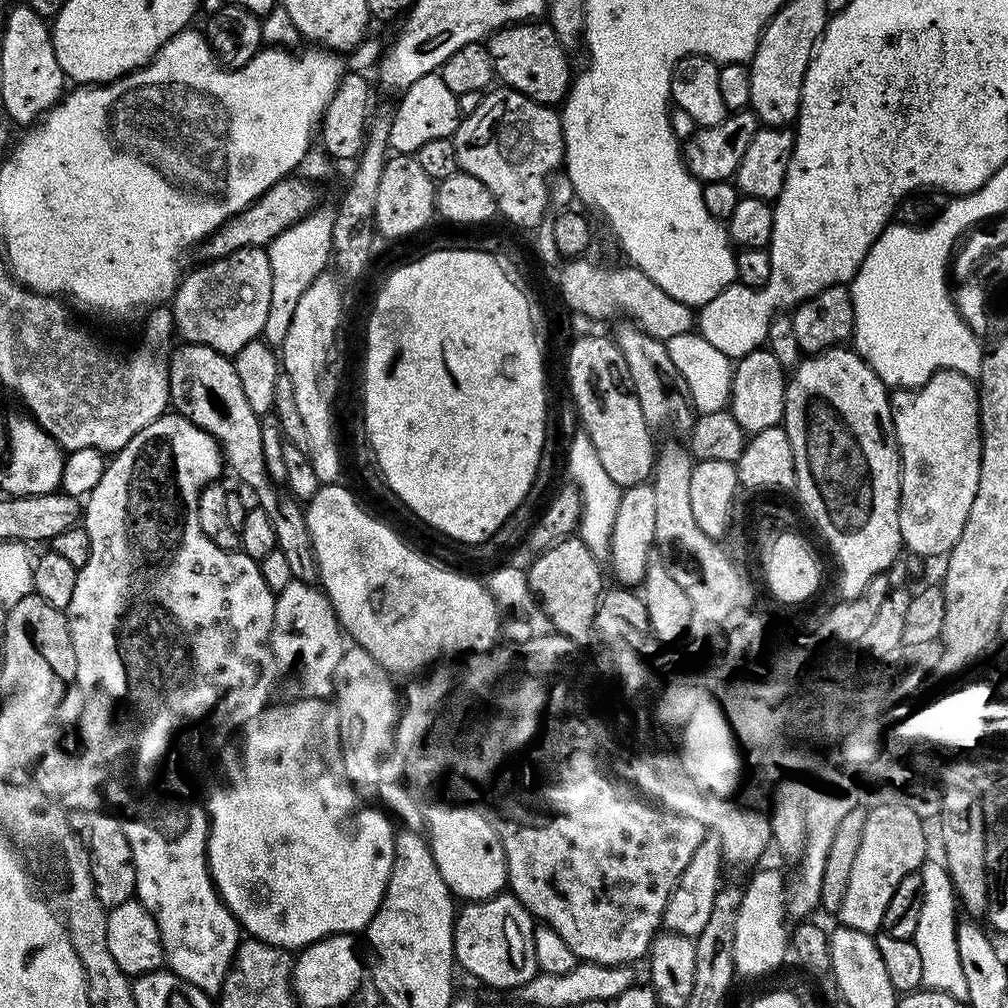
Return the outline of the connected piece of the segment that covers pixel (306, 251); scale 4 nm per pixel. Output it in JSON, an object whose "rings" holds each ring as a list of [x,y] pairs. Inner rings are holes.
{"rings":[[[317,207],[309,216],[303,216],[297,224],[282,230],[266,246],[272,271],[272,289],[270,290],[270,314],[266,314],[266,326],[262,333],[265,344],[283,345],[286,330],[290,330],[290,318],[294,318],[294,309],[298,307],[298,298],[329,267],[332,255],[332,235],[334,234],[335,211],[331,207]]]}

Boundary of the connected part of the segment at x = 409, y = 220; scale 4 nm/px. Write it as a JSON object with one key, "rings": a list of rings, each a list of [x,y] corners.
{"rings":[[[414,154],[389,155],[378,181],[378,192],[374,201],[372,223],[375,231],[388,240],[400,240],[420,232],[436,216],[437,181],[426,174],[426,169],[418,163]]]}

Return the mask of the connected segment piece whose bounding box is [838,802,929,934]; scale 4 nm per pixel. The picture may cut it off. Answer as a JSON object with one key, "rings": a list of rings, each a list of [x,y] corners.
{"rings":[[[887,802],[867,809],[866,826],[862,830],[862,843],[854,858],[854,871],[850,874],[850,886],[846,886],[846,898],[838,913],[839,923],[845,928],[879,933],[882,918],[886,918],[886,906],[898,882],[912,872],[919,872],[928,852],[928,836],[924,833],[925,821],[910,806]]]}

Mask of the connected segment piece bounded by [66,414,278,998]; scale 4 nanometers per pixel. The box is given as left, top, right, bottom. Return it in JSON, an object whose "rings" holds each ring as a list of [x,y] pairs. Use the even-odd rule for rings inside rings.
{"rings":[[[165,414],[150,422],[150,426],[138,430],[138,434],[134,434],[134,438],[130,438],[130,442],[126,442],[126,446],[122,446],[122,450],[107,461],[102,482],[98,482],[98,486],[94,486],[94,490],[86,497],[86,503],[82,508],[82,527],[90,538],[90,558],[86,558],[86,566],[78,570],[74,594],[66,609],[70,638],[74,642],[76,679],[81,685],[93,684],[105,701],[108,699],[116,703],[121,720],[118,728],[127,751],[128,748],[132,751],[132,793],[128,796],[128,805],[125,806],[124,812],[122,811],[122,819],[126,830],[126,842],[130,842],[130,850],[134,854],[135,899],[139,900],[142,906],[146,906],[146,910],[150,910],[150,914],[158,922],[167,967],[211,998],[219,997],[228,967],[231,966],[236,948],[240,945],[242,929],[236,923],[234,913],[221,900],[220,893],[212,883],[212,871],[208,869],[208,791],[211,790],[212,779],[216,776],[216,764],[222,763],[232,751],[237,751],[242,740],[240,731],[248,727],[251,729],[269,711],[268,703],[276,692],[276,676],[278,677],[276,659],[272,653],[276,593],[270,590],[270,586],[266,586],[257,561],[239,550],[227,552],[214,546],[214,542],[210,542],[210,538],[202,534],[202,526],[198,526],[200,492],[207,484],[219,481],[220,471],[223,473],[225,468],[224,454],[220,450],[219,442],[206,430],[194,426],[194,422],[190,422],[185,416]]]}

